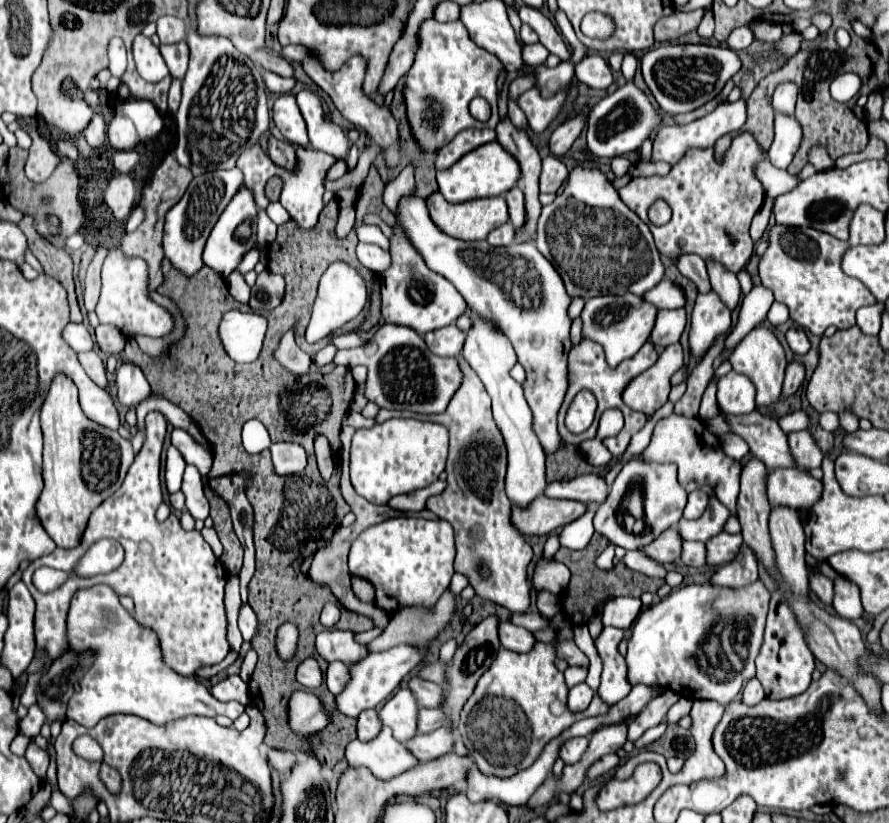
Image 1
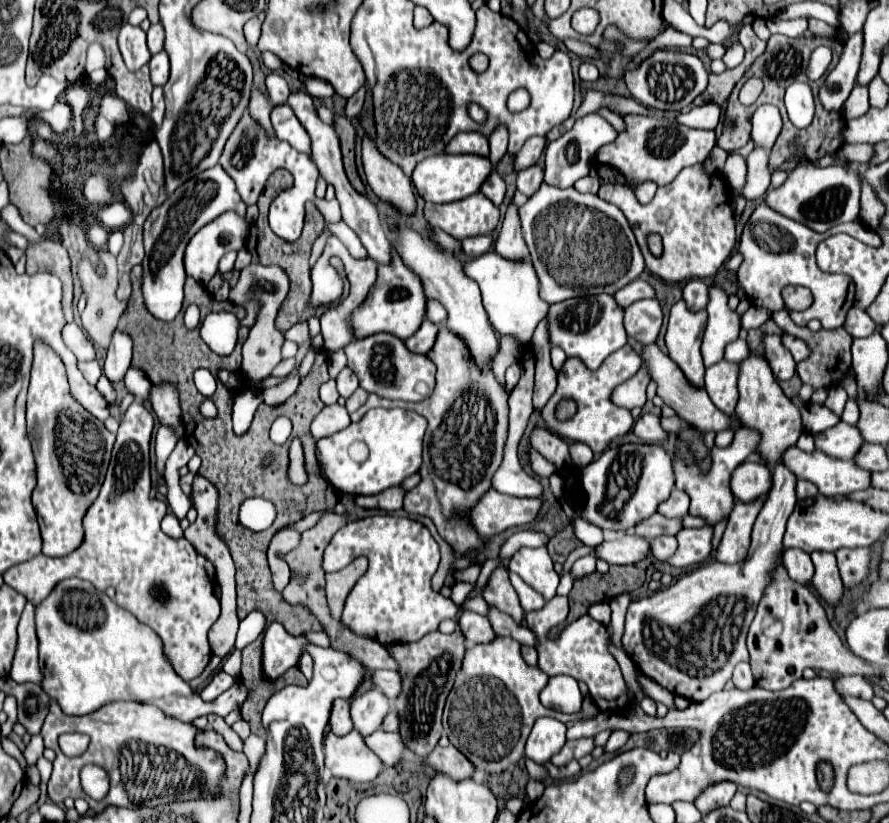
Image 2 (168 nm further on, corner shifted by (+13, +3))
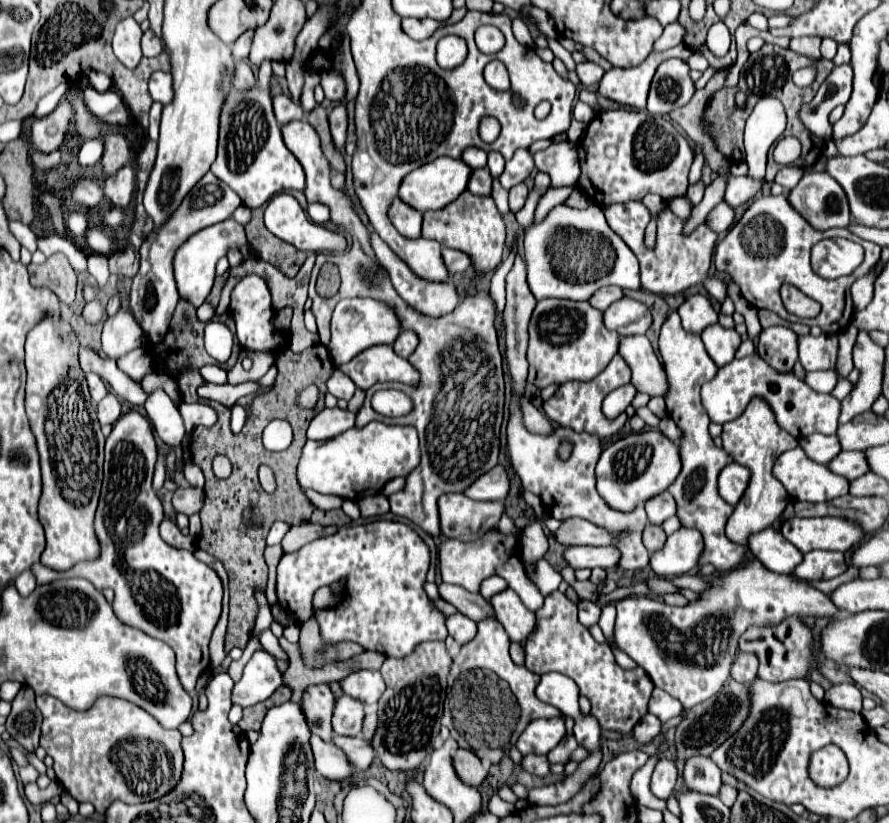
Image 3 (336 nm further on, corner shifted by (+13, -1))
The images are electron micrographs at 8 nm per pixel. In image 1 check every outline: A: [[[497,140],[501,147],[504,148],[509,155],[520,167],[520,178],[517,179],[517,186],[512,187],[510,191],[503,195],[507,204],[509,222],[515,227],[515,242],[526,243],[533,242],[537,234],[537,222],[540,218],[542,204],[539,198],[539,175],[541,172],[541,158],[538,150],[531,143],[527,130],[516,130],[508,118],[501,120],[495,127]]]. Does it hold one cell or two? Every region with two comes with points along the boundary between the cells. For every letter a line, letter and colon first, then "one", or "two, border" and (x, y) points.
A: two, border (518, 186), (523, 194), (524, 220), (515, 228)

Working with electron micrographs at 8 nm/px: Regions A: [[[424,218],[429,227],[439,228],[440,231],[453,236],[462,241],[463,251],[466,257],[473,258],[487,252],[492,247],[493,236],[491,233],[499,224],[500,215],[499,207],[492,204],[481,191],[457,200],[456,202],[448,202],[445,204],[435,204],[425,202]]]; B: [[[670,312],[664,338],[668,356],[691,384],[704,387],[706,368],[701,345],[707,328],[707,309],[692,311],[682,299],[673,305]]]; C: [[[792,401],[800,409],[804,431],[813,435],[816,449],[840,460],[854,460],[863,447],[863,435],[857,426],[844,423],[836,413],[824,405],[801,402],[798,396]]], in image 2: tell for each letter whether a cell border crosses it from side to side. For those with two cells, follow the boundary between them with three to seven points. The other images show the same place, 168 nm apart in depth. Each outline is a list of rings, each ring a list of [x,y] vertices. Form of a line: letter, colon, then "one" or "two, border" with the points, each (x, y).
A: two, border (490, 234), (465, 237), (462, 241)
B: one
C: two, border (840, 421), (826, 428), (813, 435)

